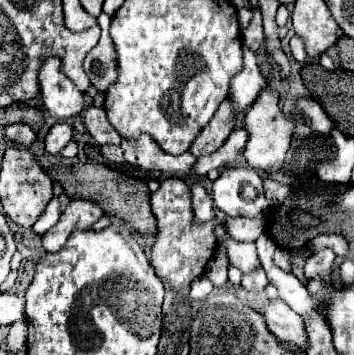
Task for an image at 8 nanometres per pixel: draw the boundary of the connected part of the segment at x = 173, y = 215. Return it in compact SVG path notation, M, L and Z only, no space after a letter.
M169 178L161 182L159 190L151 196L151 208L157 218L157 236L155 236L157 240L153 244L151 264L163 282L167 282L175 292L187 294L191 282L205 272L205 264L215 252L217 246L213 238L215 220L209 220L205 224L197 224L193 220L191 190L181 178Z

